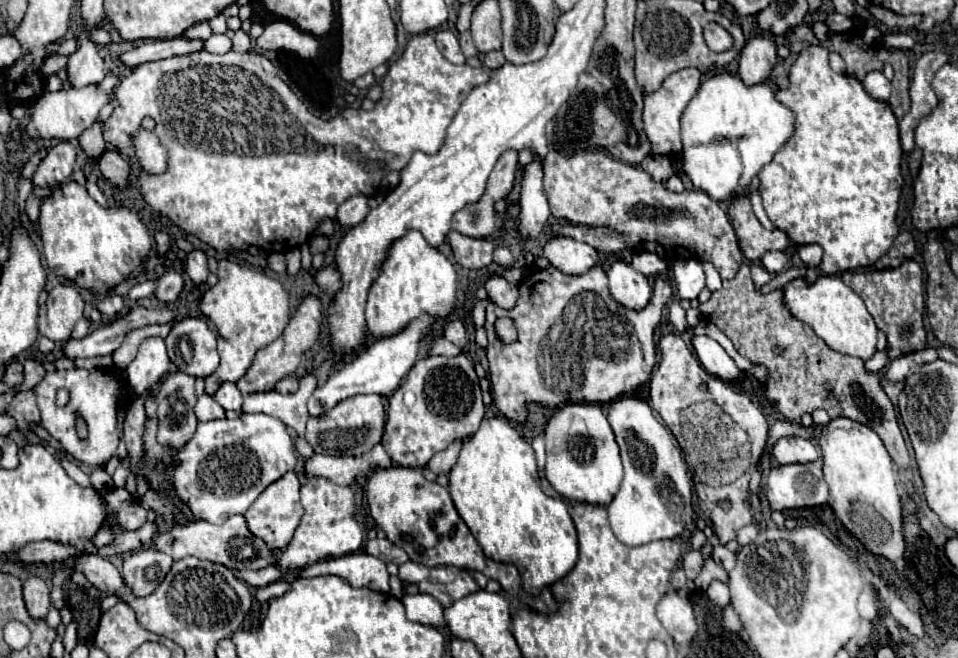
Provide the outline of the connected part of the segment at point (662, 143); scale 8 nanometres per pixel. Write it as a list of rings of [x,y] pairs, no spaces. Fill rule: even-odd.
[[[681,69],[673,75],[669,75],[655,93],[645,95],[643,123],[645,123],[645,133],[651,141],[653,153],[661,153],[661,155],[669,155],[669,157],[677,157],[681,153],[679,119],[681,119],[681,113],[685,111],[685,105],[689,105],[689,101],[693,99],[693,95],[697,93],[697,89],[701,85],[699,77],[701,75],[699,75],[697,69]]]

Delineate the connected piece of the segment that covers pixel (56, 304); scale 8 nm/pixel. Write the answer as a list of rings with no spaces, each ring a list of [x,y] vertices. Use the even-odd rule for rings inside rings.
[[[67,283],[55,285],[45,305],[39,309],[39,331],[55,343],[67,341],[79,317],[83,317],[83,299],[79,291]]]

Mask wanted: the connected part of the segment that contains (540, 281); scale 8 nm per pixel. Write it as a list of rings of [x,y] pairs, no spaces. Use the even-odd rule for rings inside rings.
[[[551,265],[547,269],[537,269],[527,273],[519,283],[519,299],[513,309],[501,309],[495,303],[487,305],[487,321],[485,321],[485,331],[489,337],[487,361],[491,369],[491,395],[499,417],[523,425],[527,421],[529,403],[539,403],[549,409],[557,409],[573,401],[609,405],[617,397],[635,393],[651,377],[655,365],[653,331],[661,319],[661,311],[667,305],[669,297],[671,297],[671,285],[659,277],[655,281],[653,299],[649,301],[649,305],[643,311],[629,311],[609,295],[607,275],[601,265],[595,265],[591,271],[577,277],[565,275]],[[497,317],[511,317],[517,323],[519,337],[515,343],[505,345],[499,341],[493,327]]]

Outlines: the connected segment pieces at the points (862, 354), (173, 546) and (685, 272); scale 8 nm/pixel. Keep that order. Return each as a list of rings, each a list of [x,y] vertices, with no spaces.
[[[819,275],[815,283],[809,283],[805,277],[797,277],[783,287],[783,301],[789,313],[801,323],[809,325],[831,349],[859,357],[863,361],[867,361],[877,351],[875,321],[867,311],[863,299],[855,291],[851,291],[839,275]]]
[[[233,515],[223,525],[213,525],[213,523],[207,523],[207,521],[193,521],[193,523],[187,523],[187,525],[173,525],[169,531],[159,533],[159,537],[155,539],[155,547],[159,551],[171,555],[175,561],[193,555],[193,557],[199,557],[199,559],[221,563],[229,569],[259,571],[259,569],[265,569],[265,567],[273,565],[273,557],[275,557],[275,553],[265,545],[265,541],[261,541],[259,537],[253,537],[253,533],[249,533],[249,527],[247,527],[247,521],[245,521],[243,515]]]
[[[677,259],[673,263],[673,281],[681,299],[697,299],[705,287],[703,265],[697,259]]]

